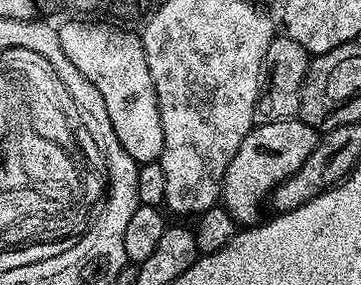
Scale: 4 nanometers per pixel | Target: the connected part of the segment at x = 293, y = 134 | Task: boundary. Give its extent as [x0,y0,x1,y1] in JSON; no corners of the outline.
[222,117,318,225]

